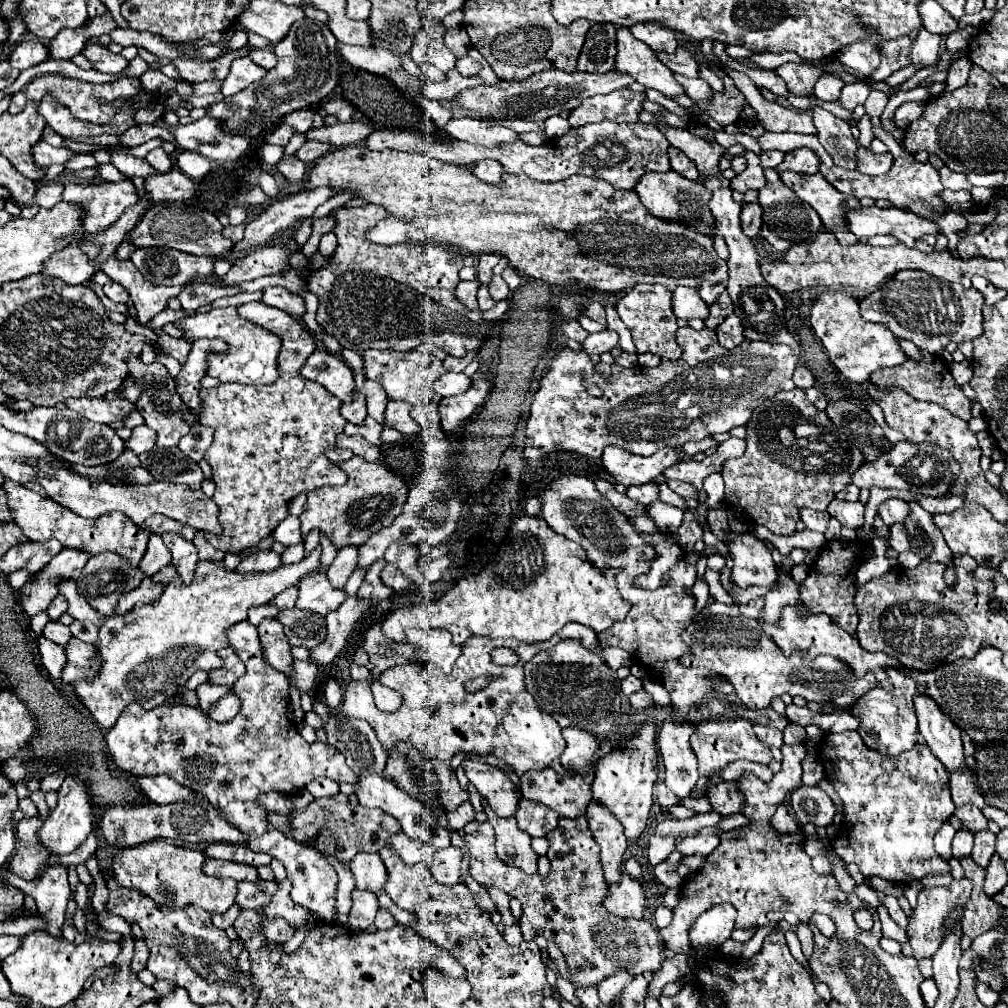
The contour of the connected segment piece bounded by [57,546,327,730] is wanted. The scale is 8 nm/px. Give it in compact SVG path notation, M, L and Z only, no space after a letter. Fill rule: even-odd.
M317 546L309 556L305 556L297 564L281 564L273 572L255 572L255 574L237 574L225 570L223 562L199 562L199 568L195 572L193 582L187 586L183 582L173 582L165 588L161 598L155 604L137 604L127 616L105 616L97 612L95 608L89 606L89 602L77 592L77 582L75 580L63 580L59 582L59 594L63 594L69 600L69 614L79 618L79 620L91 620L99 626L99 644L97 650L103 656L103 668L97 678L83 678L73 684L75 692L83 700L83 704L91 710L95 720L99 722L101 728L111 728L123 708L131 702L139 702L141 708L151 710L175 694L181 692L181 688L187 684L187 680L197 672L197 670L213 670L223 666L223 658L217 654L221 648L229 646L227 640L227 628L231 628L237 622L247 620L247 610L251 606L261 606L271 602L277 594L281 594L289 586L297 586L301 578L311 572L311 570L321 570L327 572L327 566L319 562L321 556L321 546ZM137 682L153 682L153 696L133 692L131 688L137 688Z

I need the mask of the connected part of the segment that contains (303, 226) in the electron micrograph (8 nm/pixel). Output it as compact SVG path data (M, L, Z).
M305 218L302 220L298 229L296 230L296 235L294 235L294 239L298 243L299 247L302 248L304 244L309 239L312 233L312 218Z

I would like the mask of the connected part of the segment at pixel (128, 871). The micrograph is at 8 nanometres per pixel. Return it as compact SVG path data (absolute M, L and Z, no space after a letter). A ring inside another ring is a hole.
M151 840L137 846L121 846L113 854L113 874L119 884L129 890L141 890L157 904L195 904L211 914L223 914L235 904L237 882L231 878L213 878L203 874L205 854L199 850L181 848L167 840Z

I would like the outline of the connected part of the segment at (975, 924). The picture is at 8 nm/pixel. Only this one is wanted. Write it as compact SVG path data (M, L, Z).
M963 858L961 864L965 868L965 876L973 882L971 900L965 904L963 912L963 934L975 940L979 934L985 934L987 930L995 928L995 920L999 920L999 912L1003 908L985 894L985 872L971 858Z

